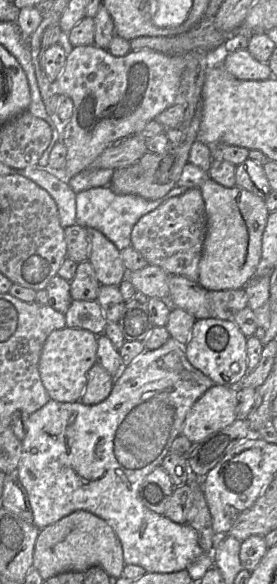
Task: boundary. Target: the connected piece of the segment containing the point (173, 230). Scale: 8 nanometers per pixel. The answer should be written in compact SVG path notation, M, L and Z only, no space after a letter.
M188 188L153 211L142 216L131 230L131 247L150 265L162 268L169 275L199 281L199 261L206 236L207 216L200 188Z

